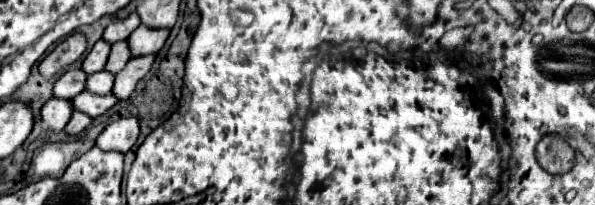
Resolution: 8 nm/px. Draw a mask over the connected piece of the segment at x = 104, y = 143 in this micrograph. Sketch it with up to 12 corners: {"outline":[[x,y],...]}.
{"outline":[[128,116],[108,124],[96,144],[126,154],[140,136],[140,122]]}

